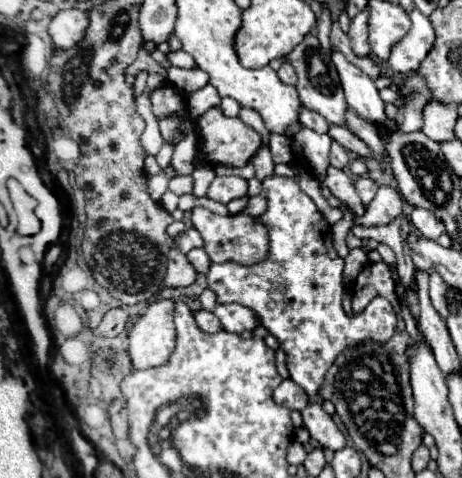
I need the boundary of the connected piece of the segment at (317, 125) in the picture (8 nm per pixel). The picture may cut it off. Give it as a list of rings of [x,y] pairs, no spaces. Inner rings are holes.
[[[301,106],[301,110],[299,110],[299,122],[315,132],[327,132],[327,128],[329,128],[329,124],[325,122],[325,118],[321,118],[321,114],[317,114],[305,106]]]

